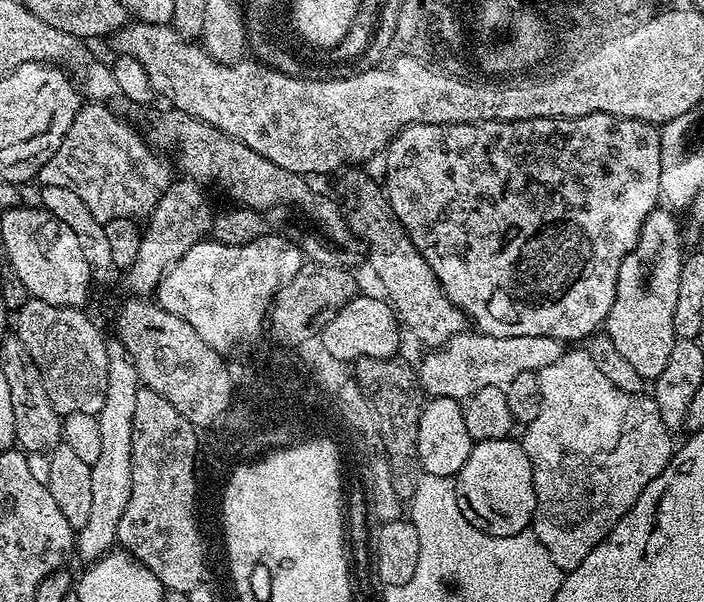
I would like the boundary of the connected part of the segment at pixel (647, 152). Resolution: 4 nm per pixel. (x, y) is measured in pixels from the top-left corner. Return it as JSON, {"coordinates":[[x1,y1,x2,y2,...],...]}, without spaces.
{"coordinates":[[605,112,586,114,573,120,564,120,563,118,526,118,525,120,515,120,514,122,491,120,490,122,474,122,473,124,415,124,414,126,401,130,401,132,388,143,388,147,382,156,382,161,383,160,384,180,382,179,382,187,388,197,390,206,394,210,394,214,398,218,398,222,402,222,406,234,410,234,414,246,422,254,422,258,426,260,430,266,430,270,434,270,434,274,438,278,438,282,442,286,444,293,463,310,465,317,467,317,471,323,472,320,476,323,473,325,475,325,479,331,494,338,549,336,561,342,569,342,568,340,582,339,581,341,583,341,585,338,591,337,592,333,597,331,597,329,607,321,608,315,610,314,610,306,614,306,614,294,616,293,618,270,622,264,622,258,624,258,630,250,634,250,634,246,640,240,640,231,646,222,646,218,658,207,658,201,662,196,660,190,662,162,660,161,660,134,657,125,648,124,644,120,631,120,625,116,611,116]]}

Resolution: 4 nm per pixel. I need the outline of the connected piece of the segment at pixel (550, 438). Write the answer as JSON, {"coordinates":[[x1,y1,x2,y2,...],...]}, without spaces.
{"coordinates":[[586,350,565,351,558,362,550,362,538,375,542,407,538,410,538,418,526,425,522,435,534,474,536,495,530,530,538,542,546,546,546,554,550,554,554,566,567,574,582,566,582,558,610,534,630,506,638,502,638,494,666,470,674,451,673,433,666,422,662,422,662,414,658,414,658,406,651,395,620,390,594,366,594,358]]}

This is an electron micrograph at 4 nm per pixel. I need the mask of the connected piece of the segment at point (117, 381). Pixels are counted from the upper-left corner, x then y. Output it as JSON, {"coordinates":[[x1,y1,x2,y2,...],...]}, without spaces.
{"coordinates":[[108,344,108,382,106,386,106,402,96,416,98,431,102,437,102,447,98,453,98,462,92,465,90,482,92,484,92,505,90,519,74,536,74,552,85,562,93,562,113,551,117,543,118,522,122,520,122,510,126,510,126,502,130,502,132,489,132,435,134,434,134,405,138,399,138,390,142,387,139,374,136,373,132,358,128,356,123,344]]}

